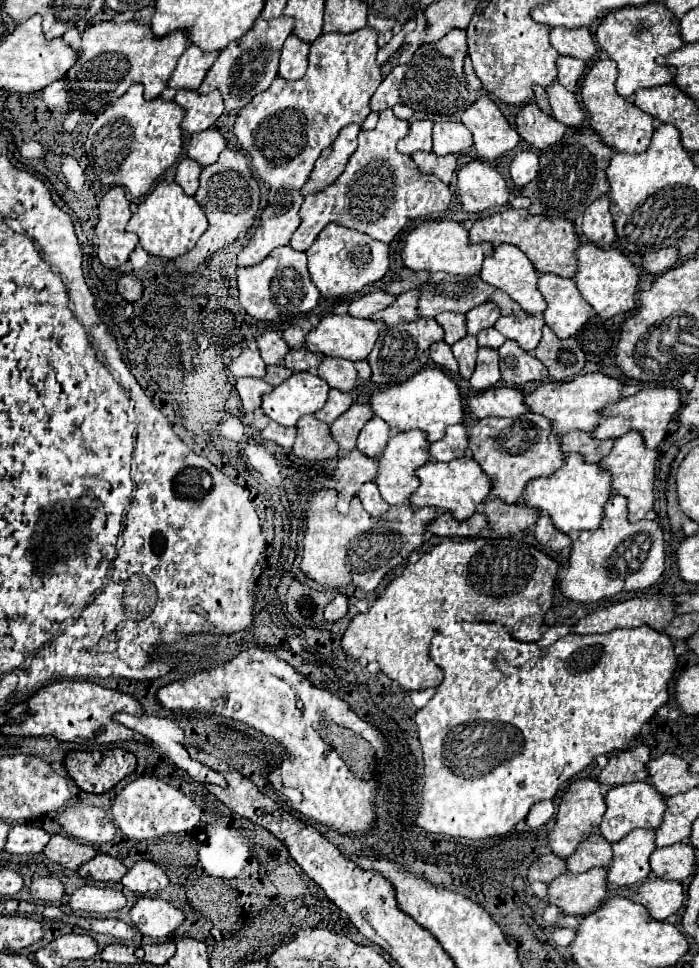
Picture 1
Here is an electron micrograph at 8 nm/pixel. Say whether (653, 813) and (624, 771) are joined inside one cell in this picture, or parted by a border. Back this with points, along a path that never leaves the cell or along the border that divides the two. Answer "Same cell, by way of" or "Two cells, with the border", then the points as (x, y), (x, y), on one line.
Two cells, with the border (608, 788), (614, 785), (623, 785), (624, 783), (638, 781), (649, 782)

